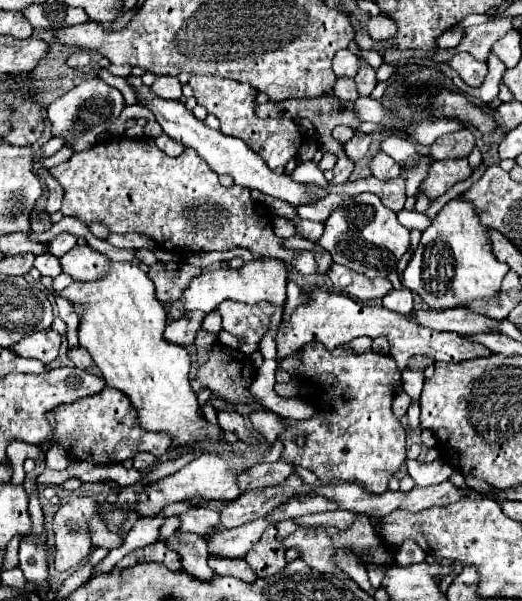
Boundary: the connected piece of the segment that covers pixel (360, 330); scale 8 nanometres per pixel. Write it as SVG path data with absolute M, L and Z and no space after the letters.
M308 289L304 291L308 297L306 303L298 305L290 313L290 321L282 321L278 325L278 337L276 337L276 349L278 349L278 359L284 359L296 351L300 351L304 345L310 341L322 341L326 349L334 349L338 345L346 345L356 337L378 337L386 335L390 341L390 353L398 363L398 369L404 371L406 363L412 355L416 353L426 353L428 357L436 361L448 361L448 363L458 363L464 359L474 359L474 357L484 357L490 355L490 351L482 345L472 345L472 341L466 341L466 337L458 333L440 333L426 329L422 325L416 325L414 321L402 317L400 313L388 311L384 307L372 307L372 305L362 305L350 299L348 295L342 293L330 293L322 289Z

